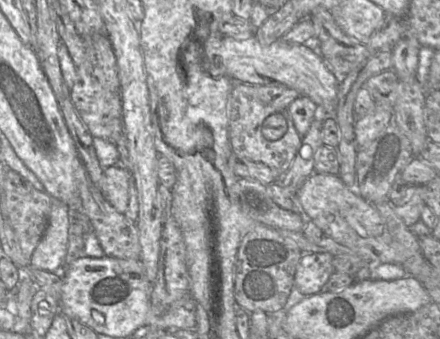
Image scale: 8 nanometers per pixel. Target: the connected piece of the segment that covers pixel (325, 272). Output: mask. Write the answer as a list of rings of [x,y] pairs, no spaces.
[[[329,253],[303,255],[295,274],[294,287],[304,296],[320,293],[335,272],[334,256]]]

